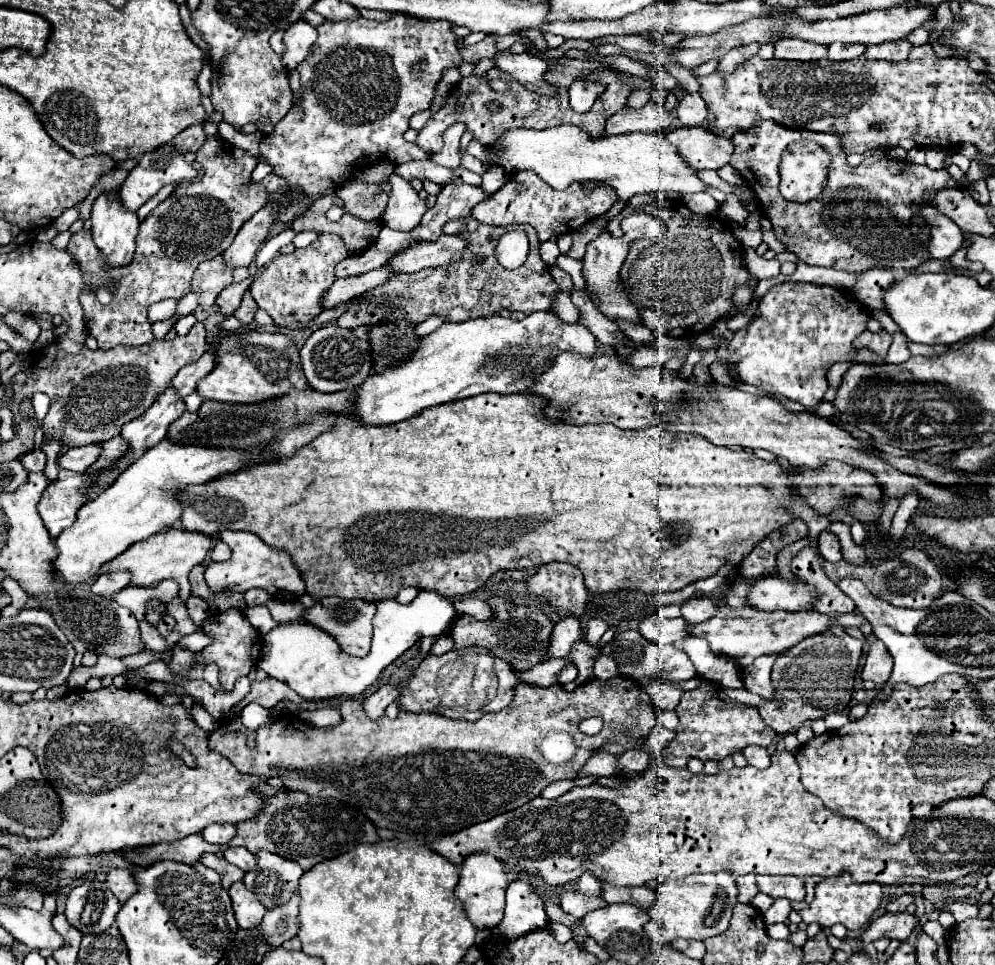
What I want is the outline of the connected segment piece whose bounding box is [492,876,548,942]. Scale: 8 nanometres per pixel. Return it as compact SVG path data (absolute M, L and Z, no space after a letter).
M524 876L524 880L516 880L508 886L506 892L508 904L502 922L492 930L492 938L500 942L508 942L514 938L520 938L528 932L540 930L548 924L548 916L544 910L544 904L540 896L536 896L530 876Z

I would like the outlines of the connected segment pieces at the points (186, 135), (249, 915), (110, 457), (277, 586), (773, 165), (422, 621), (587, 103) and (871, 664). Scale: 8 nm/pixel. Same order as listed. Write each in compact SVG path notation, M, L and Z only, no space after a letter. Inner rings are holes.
M190 126L190 128L186 128L184 132L180 132L180 134L172 140L172 144L174 144L174 148L176 148L180 154L186 154L186 152L196 152L196 150L202 146L204 140L206 140L206 136L204 136L202 126Z
M244 882L232 884L228 894L232 898L232 906L234 906L238 926L244 930L256 928L266 914L266 908L260 904L260 900L244 886Z
M116 436L108 442L102 442L102 454L100 458L88 468L88 472L96 470L96 468L108 468L112 466L114 462L118 462L120 458L124 458L128 454L128 442L124 442L124 438Z
M224 530L220 532L222 540L232 548L232 558L226 562L210 562L206 566L206 584L210 592L240 592L244 594L250 588L262 588L270 594L270 598L278 600L290 600L300 598L304 590L304 580L300 578L296 566L292 564L290 556L282 550L272 550L268 544L264 544L256 534L252 532L232 532Z
M760 122L756 130L748 130L748 134L736 134L732 142L736 142L736 154L732 154L730 164L742 174L746 186L758 196L758 206L764 216L770 218L778 242L782 242L784 248L794 252L802 262L844 272L864 272L876 266L892 270L914 270L930 258L930 230L924 218L920 218L916 206L930 204L928 196L936 196L938 190L950 186L956 188L956 180L952 184L952 176L946 170L930 172L926 166L918 166L908 160L874 156L868 156L864 162L852 168L846 164L844 150L830 148L828 134L790 130L776 126L774 122ZM802 138L816 140L828 148L832 164L826 192L842 192L842 204L834 204L830 198L828 202L816 198L806 204L780 198L780 152L784 152L790 142Z
M420 590L414 602L400 604L396 600L384 600L376 604L374 616L374 636L372 652L366 660L342 654L338 642L324 634L320 628L304 622L278 624L272 632L264 636L262 658L258 668L268 676L288 684L304 700L336 700L336 698L356 698L368 686L372 686L378 676L408 648L412 648L424 636L440 636L448 622L454 618L454 606L436 592Z
M578 78L570 84L570 106L576 112L588 112L588 108L598 100L598 96L604 92L602 82L588 82L588 78Z
M874 640L868 648L866 666L862 670L862 680L872 680L876 686L882 686L890 678L892 666L894 662L892 662L888 648L880 640Z

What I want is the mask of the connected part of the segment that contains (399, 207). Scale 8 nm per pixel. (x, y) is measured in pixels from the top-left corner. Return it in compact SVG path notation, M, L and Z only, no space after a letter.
M392 174L390 178L390 200L382 216L384 226L400 232L414 230L420 224L420 218L426 212L426 202L418 198L418 192L410 186L408 180Z

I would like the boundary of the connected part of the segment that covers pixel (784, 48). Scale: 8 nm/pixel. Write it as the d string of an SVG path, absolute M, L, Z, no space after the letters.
M784 38L776 42L776 52L774 58L786 58L786 60L816 60L824 58L828 52L828 46L816 44L816 42L806 42L800 38Z

